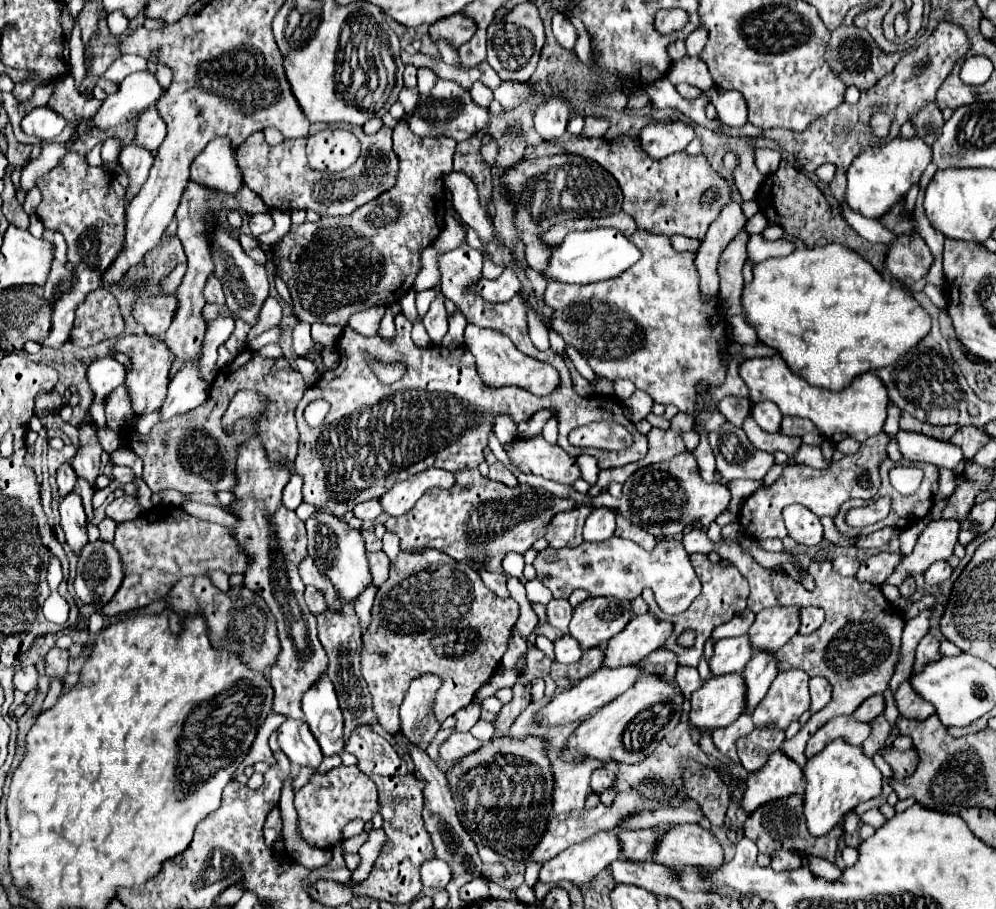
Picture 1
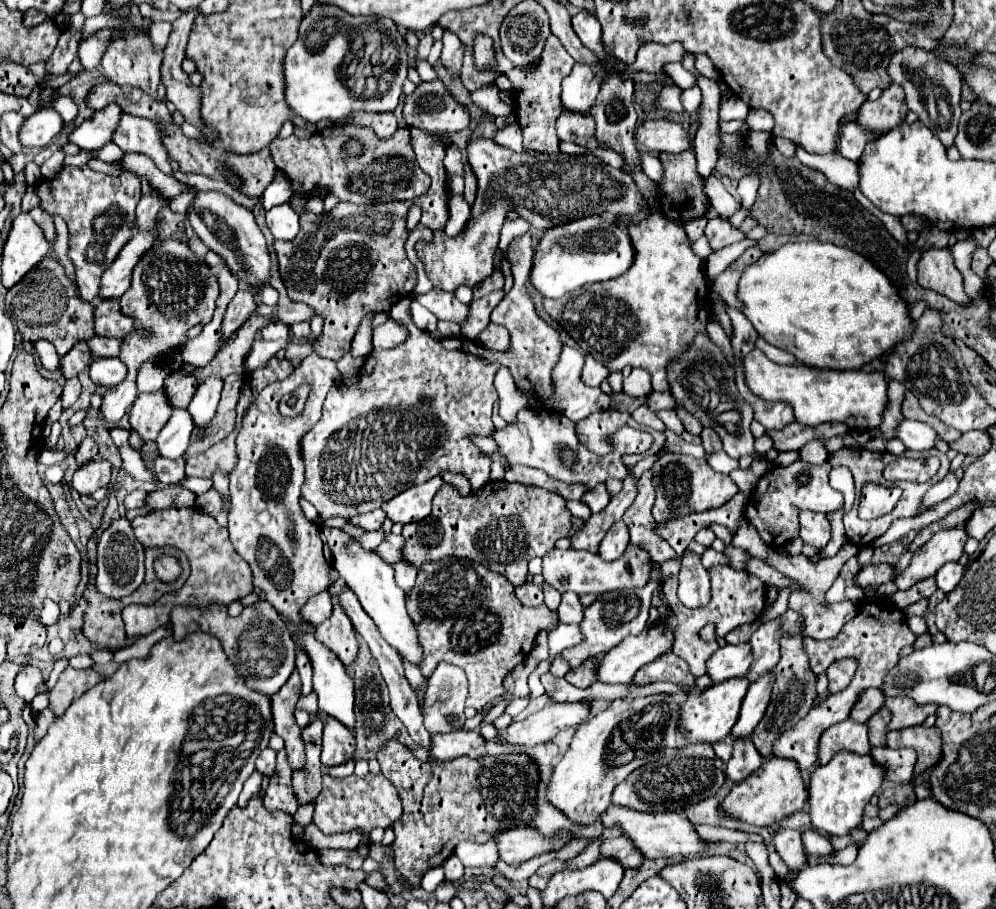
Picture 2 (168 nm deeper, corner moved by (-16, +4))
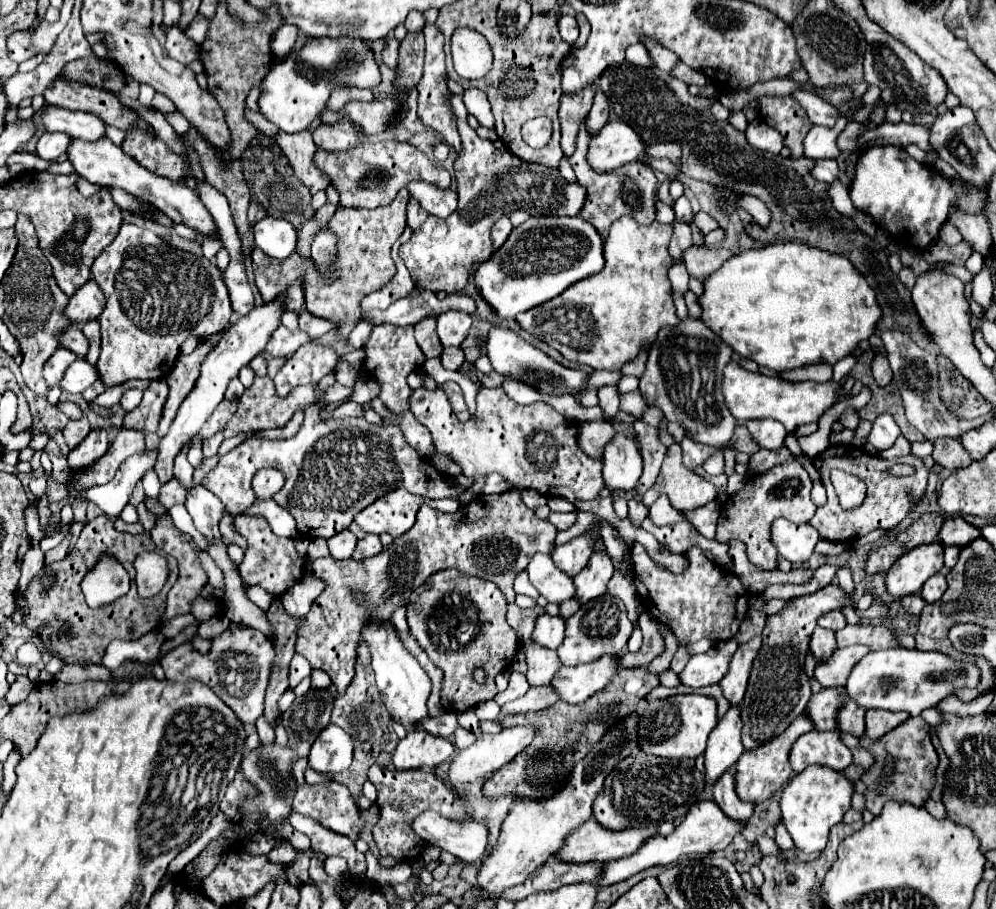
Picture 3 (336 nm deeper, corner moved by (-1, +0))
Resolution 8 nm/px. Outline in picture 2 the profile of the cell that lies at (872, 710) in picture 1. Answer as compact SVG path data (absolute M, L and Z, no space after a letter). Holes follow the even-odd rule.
M864 689L860 701L852 707L852 717L856 723L866 723L884 705L884 693L880 689Z

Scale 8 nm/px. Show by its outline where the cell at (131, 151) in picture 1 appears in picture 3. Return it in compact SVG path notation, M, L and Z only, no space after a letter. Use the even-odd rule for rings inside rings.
M123 223L117 237L95 259L91 273L107 299L99 315L101 355L97 361L105 387L141 377L163 379L171 373L179 347L189 335L207 339L229 327L233 309L215 263L167 245L149 229Z

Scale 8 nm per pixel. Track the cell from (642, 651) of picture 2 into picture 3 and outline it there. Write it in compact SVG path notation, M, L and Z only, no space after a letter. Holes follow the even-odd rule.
M603 655L593 663L577 665L577 667L561 667L551 685L559 693L561 701L581 703L593 693L605 689L613 677L617 675L619 655Z

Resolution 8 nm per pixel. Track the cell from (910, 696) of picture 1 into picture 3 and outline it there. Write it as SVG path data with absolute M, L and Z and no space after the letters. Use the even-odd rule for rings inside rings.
M869 709L865 715L865 735L871 739L883 737L897 725L909 719L905 711L885 711L885 709Z

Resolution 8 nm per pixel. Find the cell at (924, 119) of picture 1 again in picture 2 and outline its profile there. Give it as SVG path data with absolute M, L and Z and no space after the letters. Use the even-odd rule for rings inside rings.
M908 45L894 53L888 65L888 75L894 85L900 85L906 93L906 107L918 115L918 119L948 147L954 143L960 119L960 93L962 75L956 67L940 61L932 51Z

